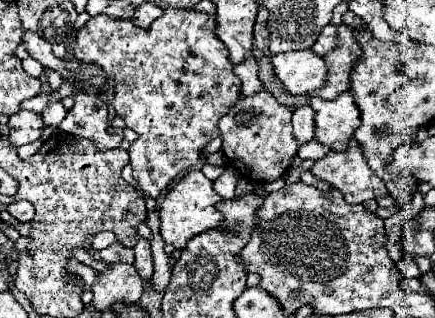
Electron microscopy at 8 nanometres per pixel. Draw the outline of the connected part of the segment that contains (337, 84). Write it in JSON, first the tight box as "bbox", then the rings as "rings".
{"bbox":[312,24,360,100],"rings":[[[340,24],[338,28],[338,48],[324,56],[328,78],[324,82],[324,88],[312,90],[312,96],[320,96],[324,100],[334,100],[338,94],[346,92],[350,88],[350,70],[352,64],[360,58],[360,46],[352,34],[352,28],[346,24]]]}

